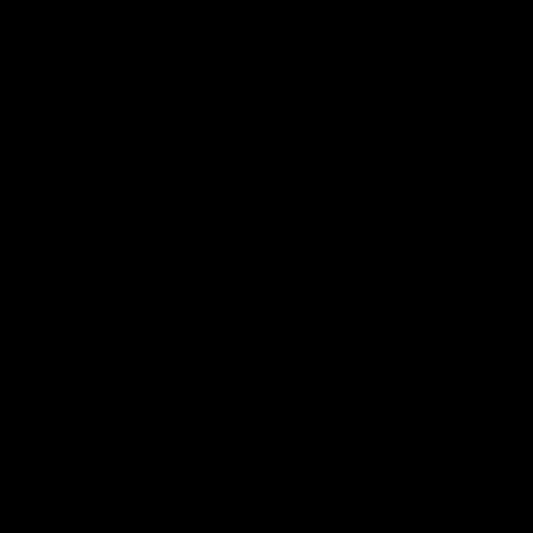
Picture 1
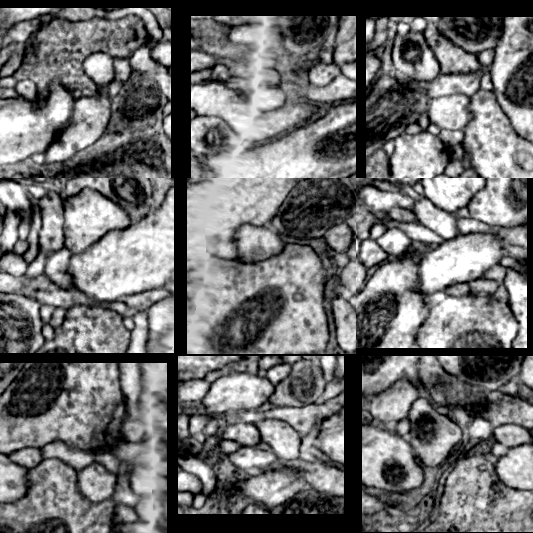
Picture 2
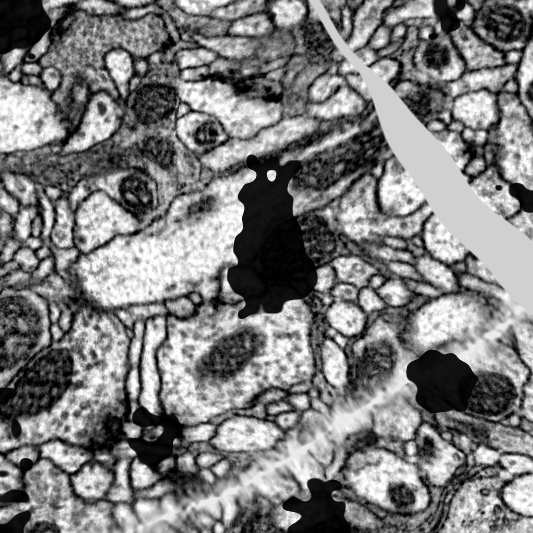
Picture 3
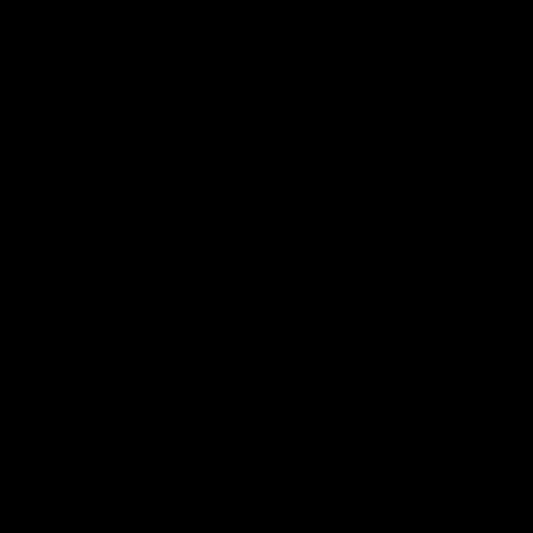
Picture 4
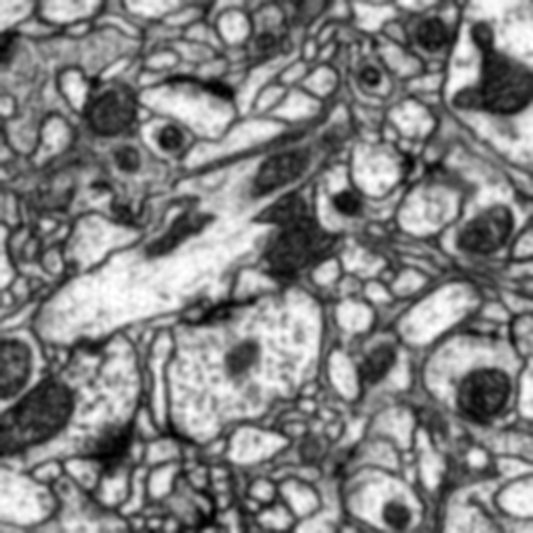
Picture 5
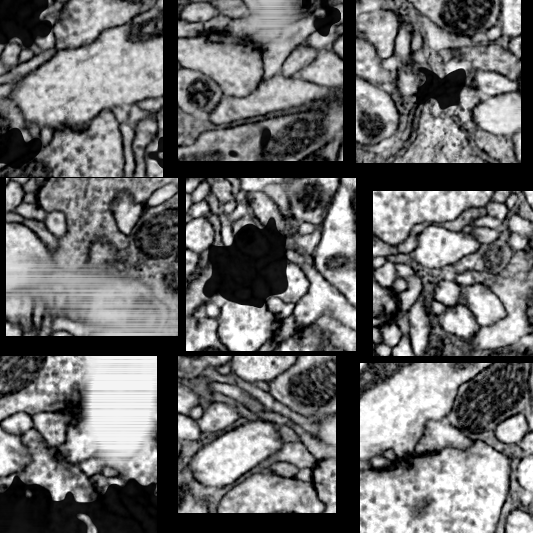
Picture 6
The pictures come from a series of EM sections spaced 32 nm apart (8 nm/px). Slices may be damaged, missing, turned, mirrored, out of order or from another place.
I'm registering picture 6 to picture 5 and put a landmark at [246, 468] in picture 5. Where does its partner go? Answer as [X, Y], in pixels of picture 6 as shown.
[431, 269]

